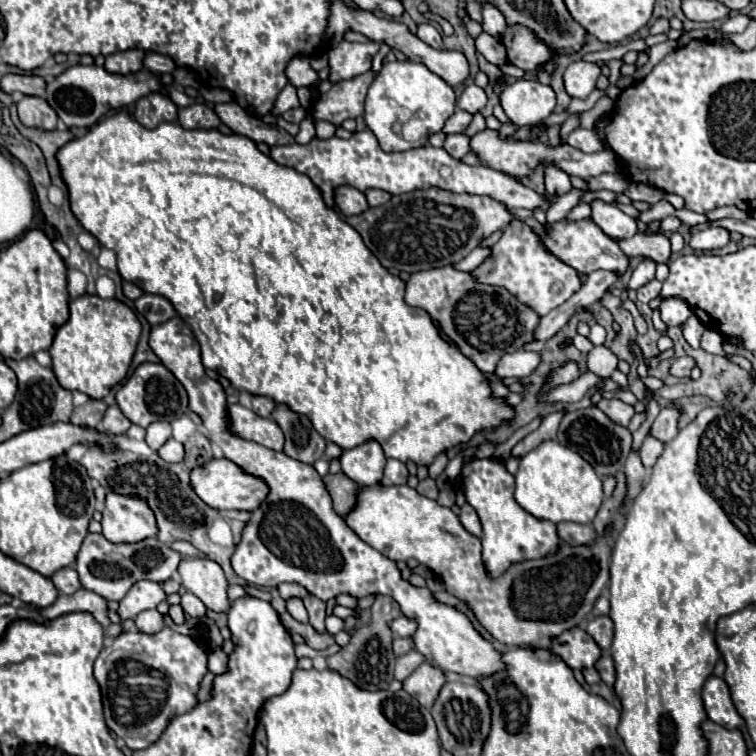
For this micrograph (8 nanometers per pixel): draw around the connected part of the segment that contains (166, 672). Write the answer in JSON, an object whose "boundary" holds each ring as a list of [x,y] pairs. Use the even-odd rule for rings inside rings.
{"boundary":[[[163,629],[161,633],[155,635],[145,635],[145,633],[121,633],[115,637],[111,647],[103,647],[101,655],[95,661],[95,679],[101,687],[103,695],[103,711],[105,711],[105,723],[115,733],[121,737],[129,749],[145,749],[157,737],[163,733],[165,725],[181,713],[187,713],[197,705],[197,689],[199,681],[207,671],[207,647],[203,641],[193,641],[191,637],[179,637],[177,631],[167,631]]]}

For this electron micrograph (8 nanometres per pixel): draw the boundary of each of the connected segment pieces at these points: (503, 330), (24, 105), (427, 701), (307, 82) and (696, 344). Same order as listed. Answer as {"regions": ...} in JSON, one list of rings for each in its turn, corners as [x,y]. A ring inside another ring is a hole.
{"regions":[[[[453,265],[429,269],[425,273],[413,273],[407,281],[405,301],[407,305],[425,309],[437,327],[453,343],[457,343],[465,357],[469,357],[485,375],[495,375],[497,361],[505,353],[515,351],[515,343],[519,339],[523,339],[523,347],[531,343],[541,321],[541,317],[531,307],[523,305],[523,311],[519,311],[509,301],[503,303],[499,287],[479,283],[471,273],[459,271]]],[[[23,97],[17,103],[17,113],[25,127],[43,131],[53,131],[57,127],[57,113],[53,113],[41,97]]],[[[421,663],[403,681],[403,689],[411,697],[415,697],[425,709],[431,709],[431,705],[435,703],[443,683],[445,683],[445,675],[441,673],[441,669],[433,669],[433,665],[429,665],[429,663]]],[[[295,57],[287,65],[289,83],[295,87],[317,87],[321,83],[317,71],[311,67],[307,57]]],[[[695,314],[682,325],[682,332],[688,332],[689,344],[693,348],[700,348],[701,336],[705,326],[699,321]]]]}

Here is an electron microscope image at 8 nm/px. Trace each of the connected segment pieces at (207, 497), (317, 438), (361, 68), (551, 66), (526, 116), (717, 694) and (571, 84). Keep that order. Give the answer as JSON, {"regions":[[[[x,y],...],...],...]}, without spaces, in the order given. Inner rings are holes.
{"regions":[[[[213,459],[204,464],[202,470],[197,467],[191,471],[191,487],[201,501],[219,511],[253,511],[257,509],[257,505],[261,505],[265,493],[269,491],[265,489],[265,481],[257,481],[257,477],[241,473],[241,469],[237,469],[237,465],[233,465],[233,461],[229,459]]],[[[277,405],[273,415],[275,423],[285,433],[283,453],[291,459],[313,465],[325,453],[325,439],[313,429],[309,419],[285,409],[285,405]]],[[[341,41],[329,51],[329,81],[337,83],[343,79],[353,79],[369,71],[371,59],[379,53],[381,45],[367,41],[367,43],[349,43]]],[[[521,23],[507,25],[501,43],[507,49],[507,61],[513,63],[515,67],[521,67],[523,71],[535,71],[535,73],[541,71],[555,73],[559,51],[553,49],[549,43],[545,43],[527,25]]],[[[519,79],[503,89],[499,101],[511,123],[521,127],[549,117],[555,107],[555,93],[551,87],[537,81]]],[[[709,677],[703,685],[703,703],[707,717],[725,729],[739,729],[745,725],[743,717],[733,707],[729,687],[721,677]]],[[[573,61],[565,75],[563,75],[563,81],[565,81],[565,89],[571,97],[579,97],[579,99],[585,99],[593,89],[595,89],[595,83],[601,75],[601,69],[595,65],[595,63],[587,63],[587,61]]]]}

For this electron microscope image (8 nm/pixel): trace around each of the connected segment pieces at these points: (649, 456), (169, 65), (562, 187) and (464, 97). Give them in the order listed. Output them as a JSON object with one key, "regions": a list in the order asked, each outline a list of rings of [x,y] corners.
{"regions":[[[[647,433],[645,441],[643,441],[643,445],[641,445],[641,451],[639,451],[639,457],[641,457],[641,461],[643,461],[643,465],[645,465],[647,471],[655,465],[655,461],[657,461],[659,455],[663,453],[663,445],[665,445],[663,441],[659,441],[659,439],[655,439],[651,433]]],[[[147,53],[143,65],[151,73],[173,73],[175,71],[175,63],[169,57],[159,55],[159,53]]],[[[549,163],[549,165],[545,165],[545,187],[547,187],[547,193],[551,197],[563,195],[563,193],[567,193],[571,189],[569,175],[563,169],[559,169],[557,165]]],[[[471,83],[471,85],[467,85],[467,87],[463,89],[463,93],[461,93],[459,101],[457,101],[457,107],[475,115],[479,109],[485,107],[485,103],[487,103],[485,91],[483,91],[481,87],[477,87],[475,83]]]]}

